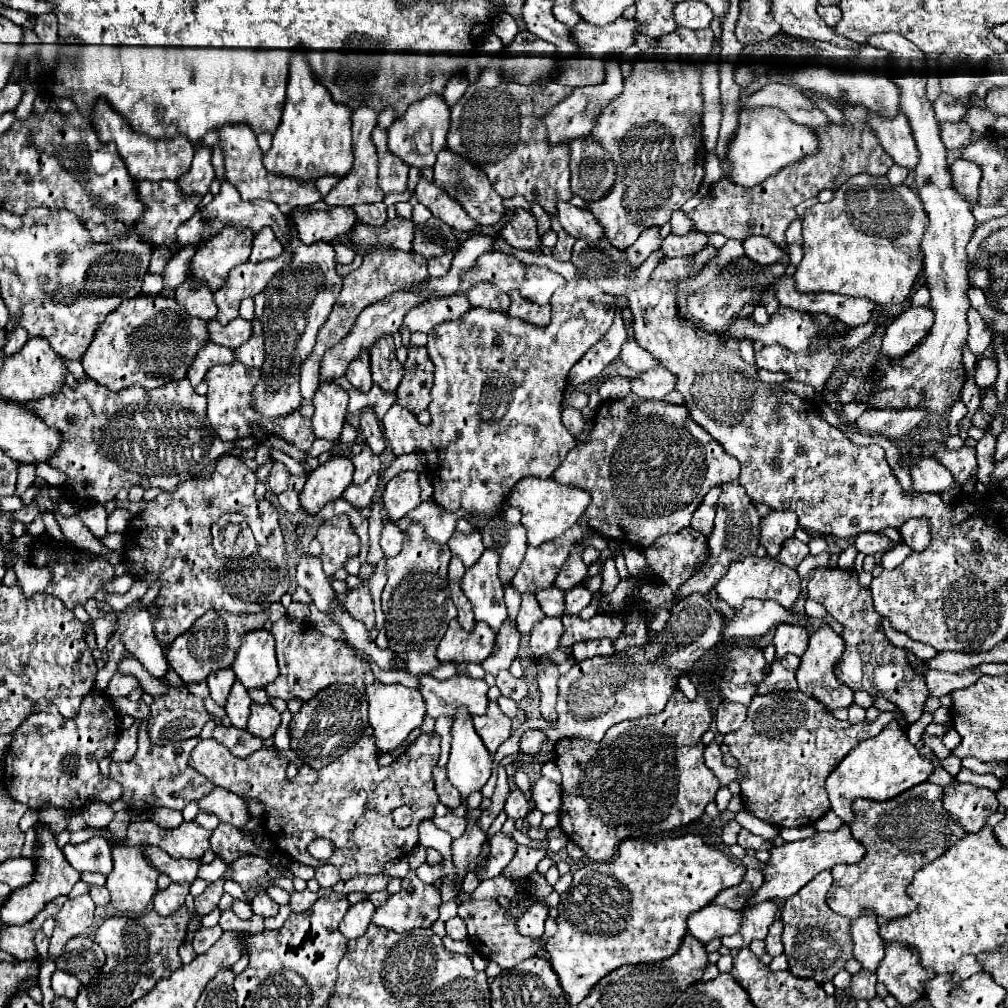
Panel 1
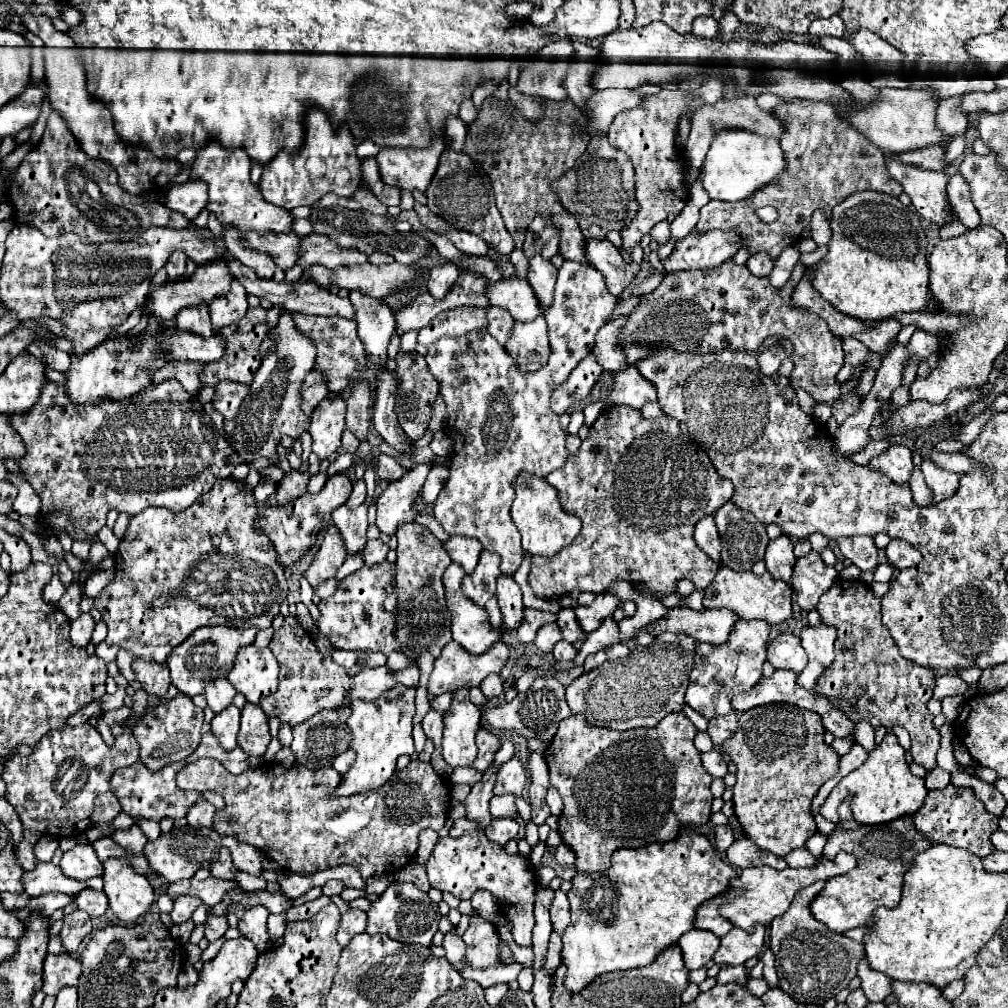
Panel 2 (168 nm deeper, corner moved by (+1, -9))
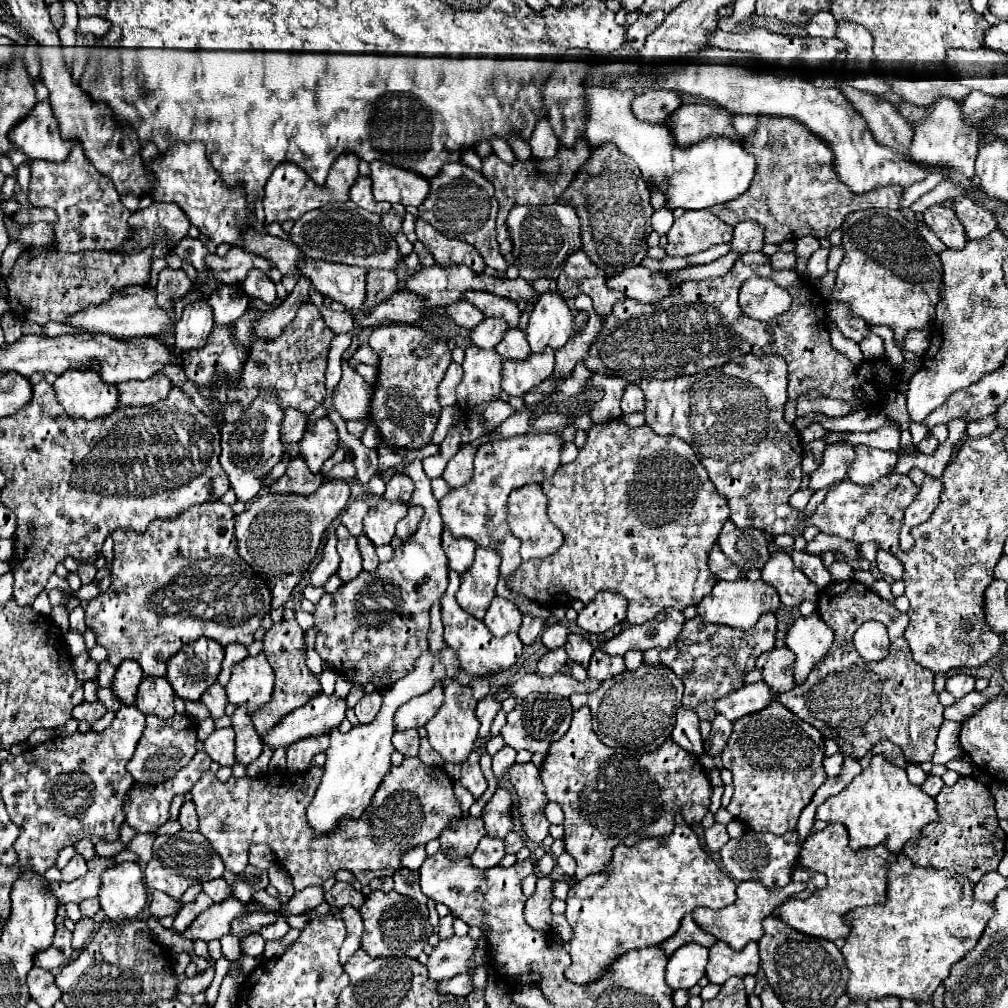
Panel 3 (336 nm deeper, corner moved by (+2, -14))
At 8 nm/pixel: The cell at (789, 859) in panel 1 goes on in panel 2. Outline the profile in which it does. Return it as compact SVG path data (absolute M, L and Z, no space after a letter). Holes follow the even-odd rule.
M840 852L836 856L836 860L828 860L828 858L820 858L820 864L816 868L804 868L804 870L792 870L792 868L786 868L786 870L774 870L774 868L768 868L768 866L760 866L760 868L744 868L742 874L732 880L730 888L728 890L738 890L742 888L744 892L736 898L732 898L730 902L722 904L718 908L718 914L722 918L726 918L732 926L736 928L742 928L744 932L752 932L754 926L760 922L764 926L770 926L770 922L778 916L778 914L784 914L794 898L794 894L800 890L800 888L806 888L818 880L830 880L838 874L846 874L848 870L852 870L856 864L856 858L852 858L850 854L846 852Z

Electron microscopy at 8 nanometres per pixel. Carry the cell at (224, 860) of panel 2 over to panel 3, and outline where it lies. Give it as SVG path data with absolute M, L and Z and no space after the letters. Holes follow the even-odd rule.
M223 877L205 881L205 883L203 883L203 891L205 891L215 903L219 903L221 899L227 899L227 897L231 895L231 887L227 885L227 881L225 881Z

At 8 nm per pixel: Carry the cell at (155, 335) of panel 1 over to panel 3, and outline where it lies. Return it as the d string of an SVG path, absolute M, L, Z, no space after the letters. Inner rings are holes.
M97 367L69 369L53 383L59 403L71 417L99 419L113 413L119 405L119 389L105 383Z

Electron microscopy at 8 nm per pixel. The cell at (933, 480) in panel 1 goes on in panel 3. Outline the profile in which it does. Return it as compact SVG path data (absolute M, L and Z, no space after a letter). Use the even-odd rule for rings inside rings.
M867 445L857 447L857 459L849 469L849 479L859 485L875 485L879 479L893 473L899 453L873 449Z

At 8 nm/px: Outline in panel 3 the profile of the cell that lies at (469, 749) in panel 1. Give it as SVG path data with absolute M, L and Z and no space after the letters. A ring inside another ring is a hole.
M443 679L443 687L445 687L445 703L443 707L437 711L437 715L425 725L427 729L427 739L431 743L431 747L449 763L465 763L465 759L469 757L469 753L473 751L477 733L479 733L479 719L475 715L475 697L471 693L471 687L459 685L453 679Z

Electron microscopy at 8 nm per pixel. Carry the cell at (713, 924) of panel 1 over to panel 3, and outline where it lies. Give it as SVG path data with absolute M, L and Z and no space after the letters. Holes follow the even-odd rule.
M697 943L679 947L669 957L667 963L667 983L673 989L691 989L705 975L705 965L709 963L709 949Z

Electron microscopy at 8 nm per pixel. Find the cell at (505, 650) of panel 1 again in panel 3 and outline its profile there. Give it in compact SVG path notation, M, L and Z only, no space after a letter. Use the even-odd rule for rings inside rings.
M487 695L485 699L481 699L477 703L477 719L481 721L481 729L479 729L479 737L487 737L489 735L489 727L497 715L497 711L501 709L501 703L497 701L495 695Z

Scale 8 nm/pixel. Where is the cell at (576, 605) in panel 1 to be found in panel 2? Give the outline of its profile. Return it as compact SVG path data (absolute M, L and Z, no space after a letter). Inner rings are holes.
M602 592L596 596L596 600L590 606L578 606L576 608L576 618L582 626L584 632L594 632L608 616L614 614L618 608L618 596L612 592Z

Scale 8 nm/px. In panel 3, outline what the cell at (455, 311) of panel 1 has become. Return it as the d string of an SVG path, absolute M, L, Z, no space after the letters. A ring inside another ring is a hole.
M485 317L479 325L475 325L469 331L469 341L477 347L485 347L485 349L493 349L499 341L501 335L505 333L507 323L499 317Z

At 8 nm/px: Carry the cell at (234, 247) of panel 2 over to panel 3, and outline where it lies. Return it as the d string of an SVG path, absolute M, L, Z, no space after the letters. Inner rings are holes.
M249 271L247 279L243 281L243 291L249 297L257 297L265 303L273 303L275 301L275 283L263 273L263 271Z

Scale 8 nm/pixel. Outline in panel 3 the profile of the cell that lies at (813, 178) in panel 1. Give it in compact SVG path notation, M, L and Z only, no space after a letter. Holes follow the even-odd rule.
M759 117L755 131L743 141L743 145L757 159L757 175L753 177L749 191L733 199L733 203L711 207L709 211L727 225L737 225L743 219L763 225L765 243L779 245L783 241L797 241L805 235L827 239L841 227L845 215L853 211L869 207L901 209L901 187L875 187L861 195L849 191L849 187L837 177L833 149L795 119Z

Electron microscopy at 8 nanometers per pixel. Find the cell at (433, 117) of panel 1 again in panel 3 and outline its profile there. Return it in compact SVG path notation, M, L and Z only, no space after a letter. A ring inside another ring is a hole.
M371 163L373 195L377 201L403 203L419 207L429 193L429 179L417 175L415 171L393 167L389 163Z

